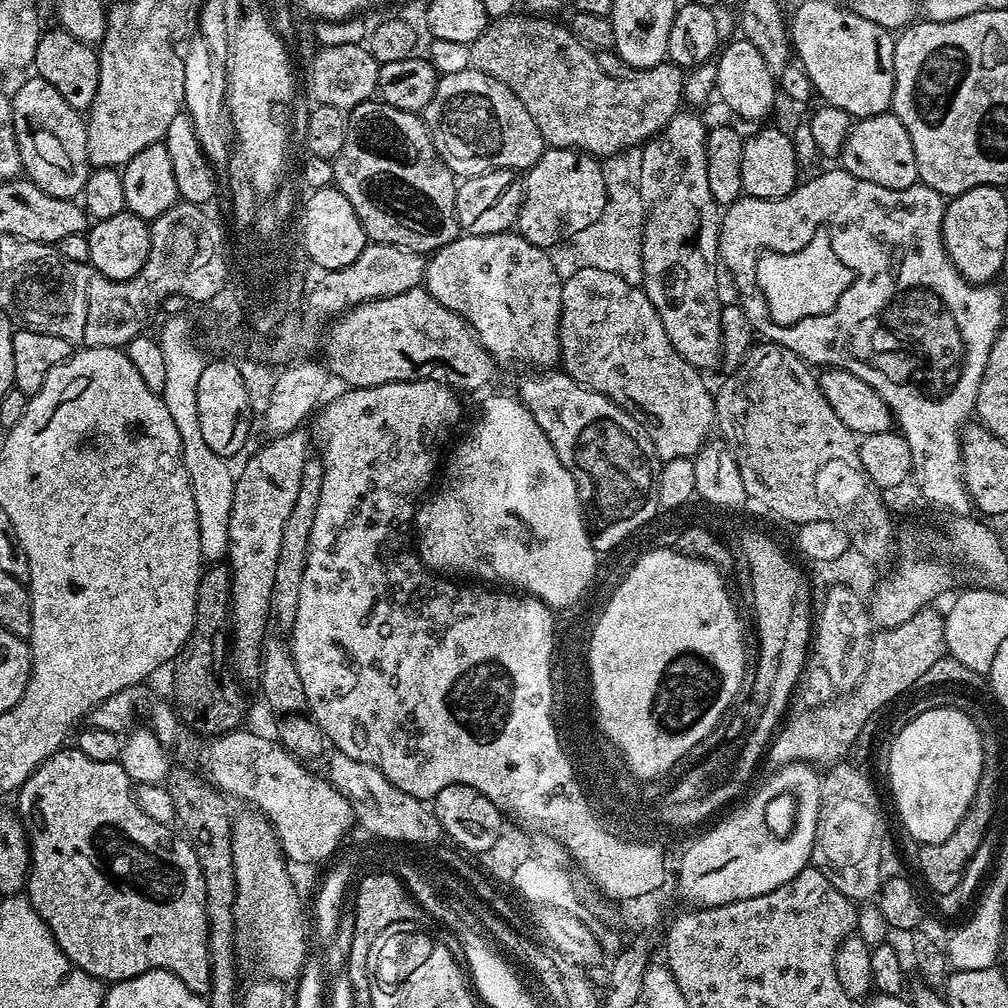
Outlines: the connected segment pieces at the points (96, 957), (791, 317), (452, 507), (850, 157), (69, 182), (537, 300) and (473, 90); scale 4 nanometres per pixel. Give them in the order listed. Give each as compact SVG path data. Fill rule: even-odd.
M65 746L42 761L34 769L28 781L18 789L18 797L20 796L18 815L26 825L30 845L30 871L26 881L26 895L36 913L42 918L42 922L46 922L50 934L54 934L58 946L67 954L73 968L80 968L101 982L129 980L150 970L166 970L182 978L182 982L186 982L186 986L190 986L194 994L207 997L210 990L210 950L206 918L206 882L202 878L198 858L192 845L183 835L175 831L172 833L166 825L159 824L150 813L143 812L136 805L132 789L134 784L124 773L123 766L119 762L114 760L94 762L94 758L86 758L86 754L82 754L75 746Z
M818 234L812 244L800 254L764 252L754 280L764 308L762 326L776 330L794 330L800 324L808 322L808 314L830 308L832 302L836 302L836 296L848 284L850 276L842 258L830 250L828 238L824 234Z
M492 396L481 406L480 417L473 422L468 437L453 450L452 457L448 460L448 469L444 472L444 481L441 482L436 497L433 500L425 499L419 505L414 521L414 536L418 541L418 555L432 569L433 573L451 574L456 578L464 578L460 576L481 576L484 579L481 581L484 582L501 580L504 583L501 585L512 590L519 590L524 594L534 594L536 599L552 608L569 607L579 596L587 593L588 585L594 580L592 536L588 534L584 536L584 516L580 513L580 492L576 488L579 488L578 482L569 474L566 466L562 466L558 454L554 454L554 446L550 446L546 434L538 426L538 422L534 422L534 418L528 409L520 403L519 399L512 397L511 400L508 396Z
M891 111L880 116L866 116L853 123L848 141L838 157L839 167L854 174L854 178L874 182L894 190L902 190L917 183L918 162L914 158L914 142L906 134L906 126Z
M32 74L17 90L12 101L12 125L20 151L22 172L46 194L63 200L76 200L88 181L88 126L85 117L75 112L41 76Z
M512 230L485 236L460 234L427 257L422 284L442 306L457 312L468 323L497 365L529 364L532 370L548 370L560 358L562 306L562 276L556 273L556 264L548 256L545 249L526 242Z
M471 66L462 74L437 79L434 98L425 106L422 119L441 162L460 178L503 168L527 170L546 147L544 135L520 99L502 82Z

